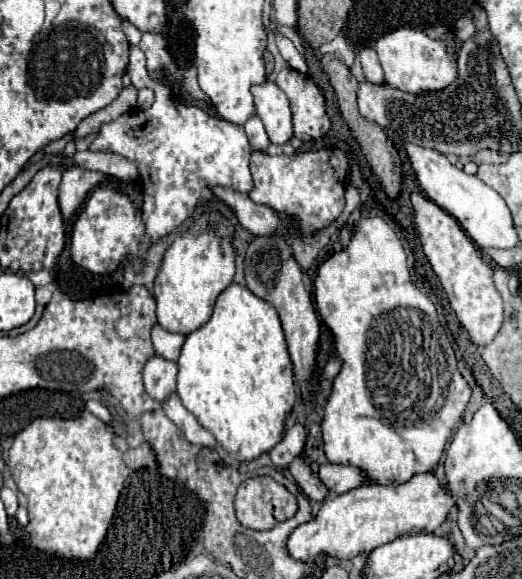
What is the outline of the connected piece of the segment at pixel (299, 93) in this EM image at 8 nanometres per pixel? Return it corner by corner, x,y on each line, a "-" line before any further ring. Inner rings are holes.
283,68
277,74
277,86
291,102
295,138
303,142
321,140
331,130
331,120
325,112
325,98
315,82
293,68

